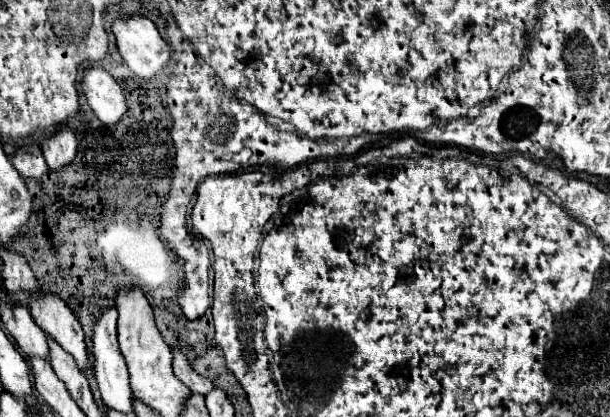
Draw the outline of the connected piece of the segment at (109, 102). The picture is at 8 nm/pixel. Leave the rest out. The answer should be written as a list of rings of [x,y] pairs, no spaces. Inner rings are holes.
[[[95,66],[85,68],[81,88],[91,110],[105,126],[117,124],[125,116],[127,112],[125,92],[107,70]]]

